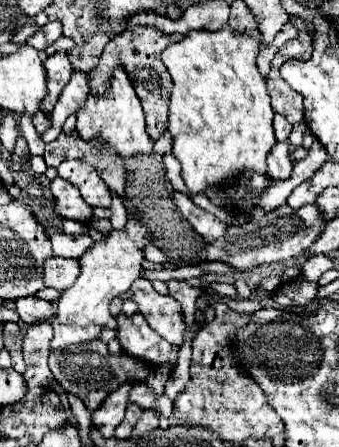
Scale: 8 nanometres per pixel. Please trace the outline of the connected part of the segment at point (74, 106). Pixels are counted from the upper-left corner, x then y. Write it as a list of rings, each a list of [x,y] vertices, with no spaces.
[[[74,71],[70,83],[66,85],[66,89],[62,91],[62,95],[58,97],[58,103],[52,111],[52,129],[48,129],[46,133],[42,133],[42,141],[50,143],[60,135],[60,127],[64,125],[64,121],[70,115],[76,115],[84,105],[86,105],[86,95],[88,95],[88,81],[86,75]]]

